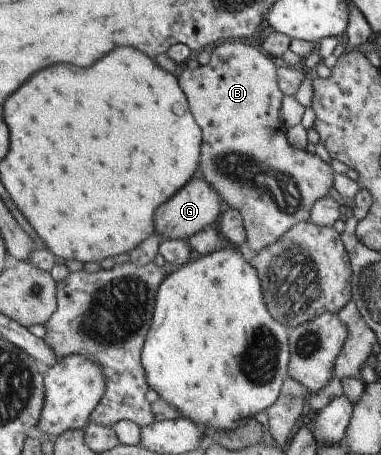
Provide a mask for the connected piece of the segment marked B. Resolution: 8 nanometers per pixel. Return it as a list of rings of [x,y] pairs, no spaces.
[[[224,41],[223,44],[217,45],[212,50],[212,59],[207,65],[201,65],[198,69],[183,68],[179,76],[179,84],[189,100],[189,108],[191,114],[195,116],[197,124],[201,126],[203,132],[203,146],[201,146],[201,158],[199,158],[199,166],[202,177],[221,194],[221,198],[228,205],[228,208],[235,208],[241,212],[243,216],[243,224],[247,229],[248,247],[256,252],[262,251],[263,248],[272,245],[277,240],[282,239],[297,223],[310,221],[311,211],[315,204],[322,198],[327,198],[329,190],[334,188],[335,177],[338,175],[327,162],[324,162],[316,154],[311,154],[306,150],[299,150],[287,138],[286,125],[281,120],[281,108],[283,108],[283,91],[279,86],[277,64],[273,64],[273,58],[269,54],[263,54],[255,45],[251,46],[251,42],[246,41]]]

